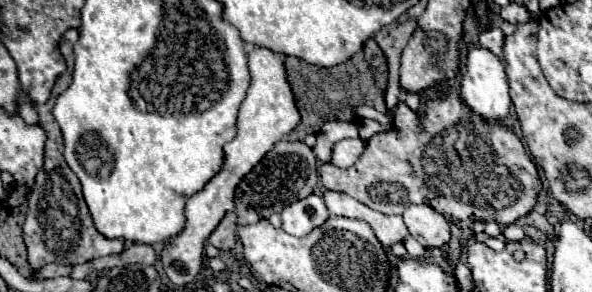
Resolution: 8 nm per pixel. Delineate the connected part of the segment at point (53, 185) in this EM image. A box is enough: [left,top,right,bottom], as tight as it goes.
[23,28,123,270]

